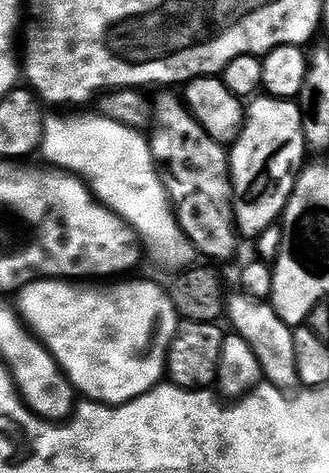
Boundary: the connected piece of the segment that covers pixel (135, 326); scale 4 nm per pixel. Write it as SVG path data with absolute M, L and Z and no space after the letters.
M37 279L29 281L23 289L19 290L20 305L18 312L25 325L36 334L47 349L52 352L52 357L60 364L60 369L68 378L69 384L77 394L83 395L87 400L105 405L124 405L135 397L146 395L157 385L165 380L168 367L168 345L172 342L172 336L178 328L178 314L169 299L165 286L155 285L152 281L128 281L132 279L116 279L111 283L89 283L84 279Z

